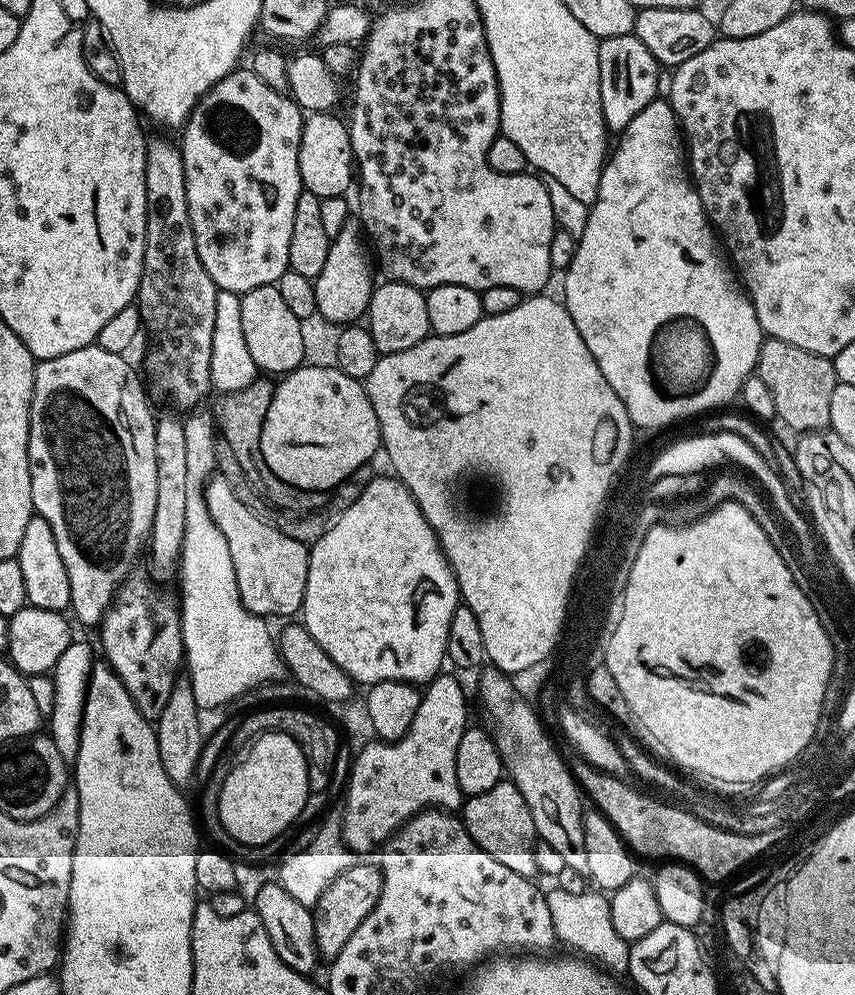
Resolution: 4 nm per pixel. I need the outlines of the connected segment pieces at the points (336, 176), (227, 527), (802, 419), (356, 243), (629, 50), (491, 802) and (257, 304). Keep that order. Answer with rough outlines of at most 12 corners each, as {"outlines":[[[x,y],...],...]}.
{"outlines":[[[305,115],[298,170],[321,200],[354,184],[347,123]],[[226,478],[204,485],[230,546],[242,606],[295,617],[310,548],[238,502]],[[768,338],[755,375],[779,422],[828,428],[838,382],[829,357]],[[359,219],[331,237],[314,282],[334,325],[367,313],[374,264]],[[635,34],[600,40],[604,125],[657,99],[661,65]],[[505,778],[462,804],[464,829],[514,874],[537,875],[530,800]],[[275,284],[240,296],[242,335],[264,374],[305,363],[300,319]]]}

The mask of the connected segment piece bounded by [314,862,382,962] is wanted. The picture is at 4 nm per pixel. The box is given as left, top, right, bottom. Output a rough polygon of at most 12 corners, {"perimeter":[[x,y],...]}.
{"perimeter":[[357,862],[314,906],[316,951],[336,959],[382,890],[375,863]]}

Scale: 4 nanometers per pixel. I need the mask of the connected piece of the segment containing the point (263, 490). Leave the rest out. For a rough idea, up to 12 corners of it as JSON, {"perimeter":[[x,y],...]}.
{"perimeter":[[275,381],[219,393],[210,411],[221,439],[265,503],[292,512],[303,490],[262,458]]}

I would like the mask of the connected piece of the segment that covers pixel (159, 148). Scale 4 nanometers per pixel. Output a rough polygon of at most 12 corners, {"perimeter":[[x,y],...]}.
{"perimeter":[[148,140],[136,300],[143,371],[183,410],[213,391],[216,284],[180,145]]}

